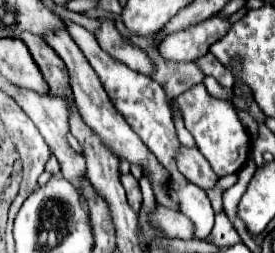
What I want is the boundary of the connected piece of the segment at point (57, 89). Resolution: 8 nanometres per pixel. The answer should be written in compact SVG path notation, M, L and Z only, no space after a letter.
M23 32L19 38L29 48L39 70L43 70L49 84L49 94L67 94L67 98L71 98L71 88L67 86L67 68L55 50L41 38L35 38L31 32Z

